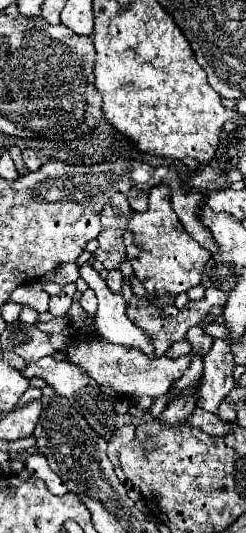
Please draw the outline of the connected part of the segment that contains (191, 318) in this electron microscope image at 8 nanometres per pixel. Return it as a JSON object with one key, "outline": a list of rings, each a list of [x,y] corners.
{"outline":[[[131,296],[131,300],[127,300],[127,318],[145,330],[145,334],[151,338],[153,346],[155,346],[155,356],[163,356],[175,342],[183,340],[187,336],[187,330],[191,326],[197,326],[207,314],[209,314],[209,308],[213,304],[209,300],[199,300],[199,302],[189,302],[183,310],[177,310],[177,306],[165,306],[165,308],[157,308],[153,306],[145,296]]]}

